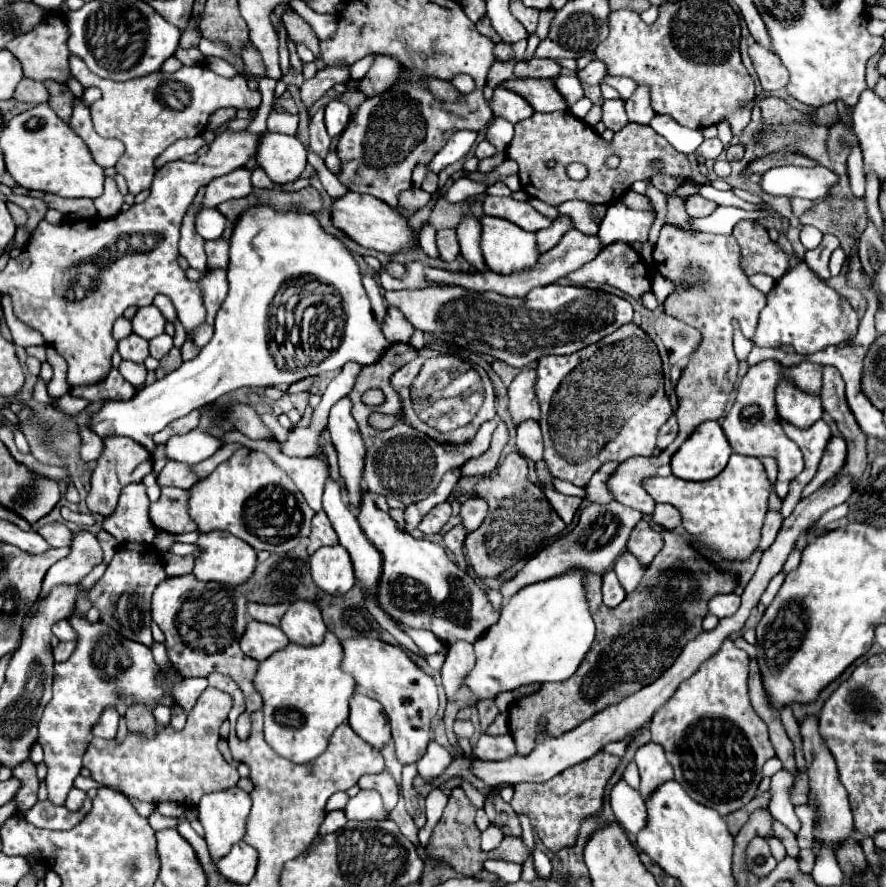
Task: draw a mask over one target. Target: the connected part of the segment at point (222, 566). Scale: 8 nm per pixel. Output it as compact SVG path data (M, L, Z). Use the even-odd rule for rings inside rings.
M217 530L209 534L199 534L197 548L199 548L199 556L195 558L193 574L201 582L221 582L229 586L239 586L253 574L257 564L255 550L247 542L241 542L239 538L235 538L233 534L225 534Z

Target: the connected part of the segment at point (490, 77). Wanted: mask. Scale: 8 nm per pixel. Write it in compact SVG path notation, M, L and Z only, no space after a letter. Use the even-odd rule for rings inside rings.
M495 62L487 74L487 86L495 90L501 82L507 82L511 78L513 78L513 62L507 62L507 64Z

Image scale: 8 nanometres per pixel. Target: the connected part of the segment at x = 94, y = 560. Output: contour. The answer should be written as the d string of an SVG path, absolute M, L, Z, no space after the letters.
M83 530L73 534L71 542L71 554L57 564L53 564L43 580L43 590L39 594L39 600L43 600L49 590L57 584L77 584L83 580L97 564L103 562L103 552L101 546L95 538L95 534Z

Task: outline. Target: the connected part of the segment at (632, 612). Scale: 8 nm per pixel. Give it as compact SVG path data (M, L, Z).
M653 524L651 526L661 532L665 546L663 550L653 558L653 562L647 566L637 590L629 592L627 598L617 606L617 608L607 608L601 602L599 594L599 576L597 574L585 574L585 596L589 602L591 616L597 626L597 634L593 640L593 646L589 648L589 654L585 654L581 666L577 668L577 674L565 682L547 682L541 686L541 690L533 696L527 696L519 702L515 702L509 710L509 730L511 736L517 744L517 754L527 756L535 748L535 734L537 734L537 720L541 716L547 718L547 730L573 730L581 722L589 720L603 708L621 702L623 698L631 696L633 692L645 688L647 684L655 682L681 654L681 648L697 638L701 634L701 622L707 616L709 608L709 598L717 594L729 594L735 588L735 580L729 574L719 572L713 568L711 562L707 562L695 548L691 548L679 534L663 530L661 526Z

